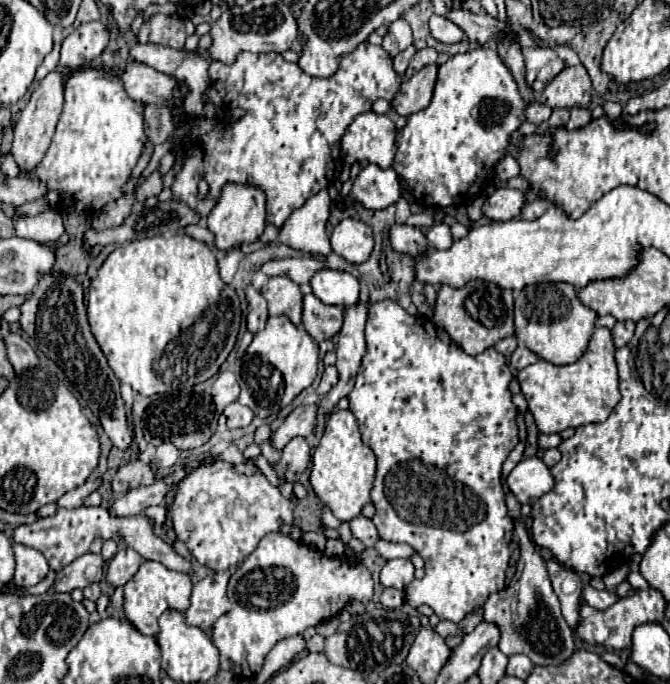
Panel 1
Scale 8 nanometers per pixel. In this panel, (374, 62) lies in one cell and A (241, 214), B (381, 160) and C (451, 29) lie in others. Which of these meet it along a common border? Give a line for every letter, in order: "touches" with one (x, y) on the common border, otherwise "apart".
A: touches (242, 184)
B: touches (352, 121)
C: apart

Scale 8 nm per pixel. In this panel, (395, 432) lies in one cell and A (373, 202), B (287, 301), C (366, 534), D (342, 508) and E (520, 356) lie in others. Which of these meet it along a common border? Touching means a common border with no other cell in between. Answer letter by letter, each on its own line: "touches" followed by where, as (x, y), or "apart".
A: apart
B: apart
C: touches (376, 528)
D: touches (368, 447)
E: touches (510, 366)

